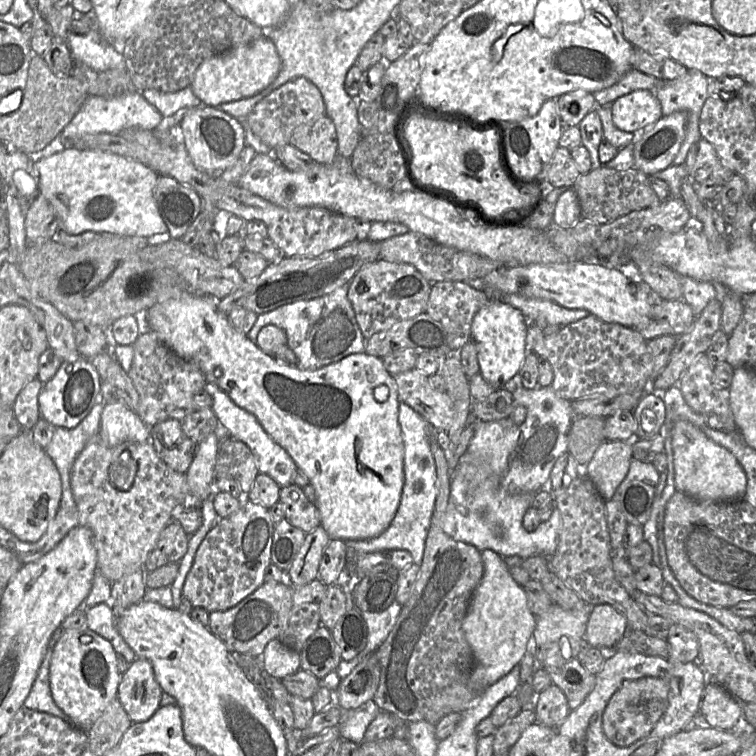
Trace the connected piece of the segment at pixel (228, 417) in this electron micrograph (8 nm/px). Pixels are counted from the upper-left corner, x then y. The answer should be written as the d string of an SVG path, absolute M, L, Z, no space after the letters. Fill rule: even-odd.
M207 383L204 391L212 398L211 410L217 418L216 432L219 441L231 437L245 443L256 458L257 467L261 474L270 476L281 488L294 483L297 465L279 444L277 444L263 429L257 418L248 411L237 406L229 396L214 384Z

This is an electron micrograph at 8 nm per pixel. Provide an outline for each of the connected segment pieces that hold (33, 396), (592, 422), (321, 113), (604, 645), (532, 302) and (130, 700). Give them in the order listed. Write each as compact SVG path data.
M35 378L25 385L13 403L14 416L25 430L31 430L41 419L38 397L43 385L42 381Z
M576 417L568 433L568 454L578 461L582 469L588 465L596 450L605 440L605 418Z
M295 78L261 99L246 117L253 134L269 148L289 144L293 131L304 124L326 116L325 105L318 88L305 78Z
M608 604L591 607L585 639L593 648L611 651L628 633L626 617Z
M503 293L501 300L519 309L529 324L537 325L544 334L556 334L560 328L586 318L586 310L567 309L552 301L529 298L521 294Z
M137 657L121 676L116 697L132 722L144 722L161 706L162 694L152 664Z

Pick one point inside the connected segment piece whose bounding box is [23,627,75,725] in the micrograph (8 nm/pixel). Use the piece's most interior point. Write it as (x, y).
(39, 698)

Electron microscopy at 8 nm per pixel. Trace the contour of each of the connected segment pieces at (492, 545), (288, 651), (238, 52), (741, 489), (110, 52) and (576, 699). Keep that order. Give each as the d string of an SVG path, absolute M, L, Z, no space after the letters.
M466 451L458 460L452 473L451 491L444 515L443 530L453 540L475 546L479 551L492 550L502 557L519 556L527 559L533 556L551 557L558 546L561 531L561 515L557 507L551 517L541 523L533 532L527 532L522 525L523 517L532 507L536 493L511 493L501 487L499 477L490 468L489 463L480 455Z
M273 639L264 649L262 664L268 675L283 679L300 670L299 652L286 646L280 639Z
M264 35L247 45L204 60L197 68L190 88L209 107L254 96L268 87L281 69L281 59L274 43Z
M685 420L673 423L669 434L677 491L702 501L726 501L743 498L747 486L746 474L730 451L710 440L700 429Z
M75 10L76 19L83 16L89 16L90 31L85 35L69 32L66 37L66 43L70 48L73 60L79 60L98 72L123 69L123 54L117 52L101 36L93 11L83 14Z
M575 658L563 666L545 665L542 669L550 675L552 683L564 692L571 711L584 702L596 684L596 675L586 670Z

